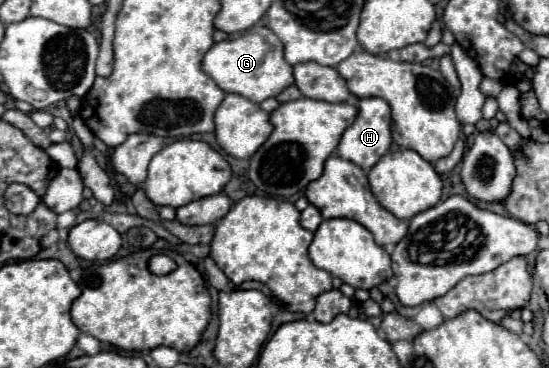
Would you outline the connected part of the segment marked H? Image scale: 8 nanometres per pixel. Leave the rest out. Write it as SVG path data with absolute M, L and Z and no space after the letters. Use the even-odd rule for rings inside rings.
M370 97L370 99L360 99L358 103L358 117L356 121L344 131L340 145L338 145L338 155L342 159L348 159L352 163L356 163L358 167L362 167L364 171L372 169L378 159L382 155L388 153L390 145L392 145L392 137L390 137L390 125L392 125L392 115L390 115L390 105L384 99L378 97Z

